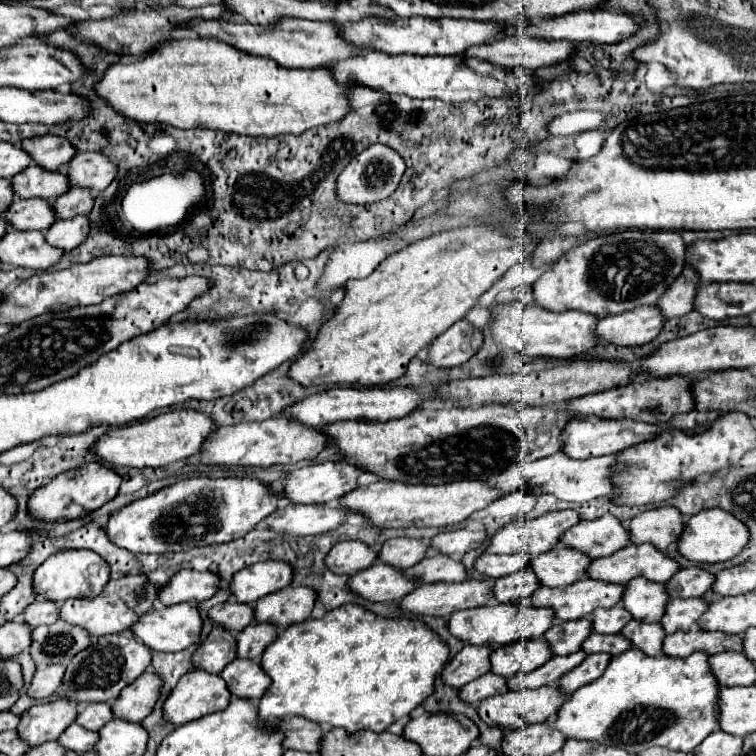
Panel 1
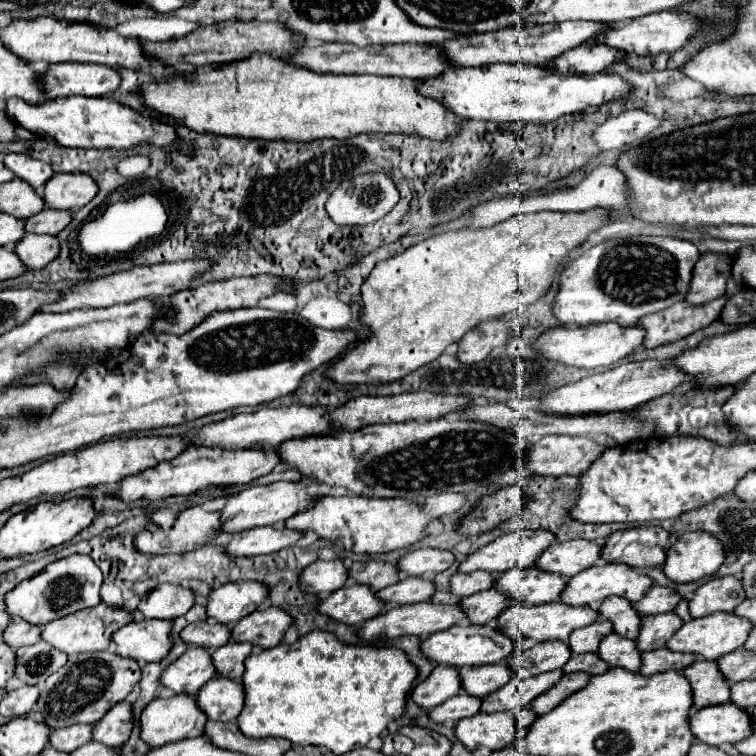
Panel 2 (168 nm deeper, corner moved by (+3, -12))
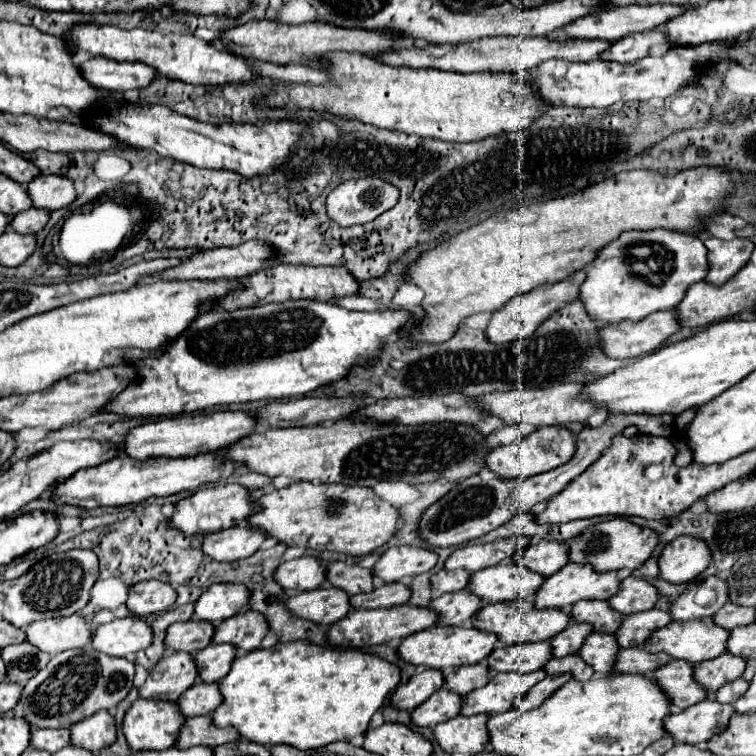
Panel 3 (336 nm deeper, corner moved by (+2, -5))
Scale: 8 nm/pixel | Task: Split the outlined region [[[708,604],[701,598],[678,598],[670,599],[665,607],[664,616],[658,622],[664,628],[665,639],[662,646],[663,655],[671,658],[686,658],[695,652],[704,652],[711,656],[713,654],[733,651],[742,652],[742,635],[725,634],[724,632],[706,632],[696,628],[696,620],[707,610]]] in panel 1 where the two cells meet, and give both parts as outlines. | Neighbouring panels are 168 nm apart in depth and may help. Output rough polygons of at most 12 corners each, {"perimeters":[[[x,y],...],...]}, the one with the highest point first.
{"perimeters":[[[701,598],[670,599],[665,634],[689,631],[707,610]],[[689,631],[665,635],[663,655],[742,652],[742,635]]]}

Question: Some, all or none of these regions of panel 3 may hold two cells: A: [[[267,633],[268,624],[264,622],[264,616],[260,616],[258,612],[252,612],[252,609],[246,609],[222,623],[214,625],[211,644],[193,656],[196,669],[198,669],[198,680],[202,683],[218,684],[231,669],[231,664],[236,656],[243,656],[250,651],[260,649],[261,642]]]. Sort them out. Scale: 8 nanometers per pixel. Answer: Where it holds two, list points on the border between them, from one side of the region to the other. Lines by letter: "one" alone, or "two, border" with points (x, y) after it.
A: two, border (211, 644), (229, 643), (235, 648), (236, 655)

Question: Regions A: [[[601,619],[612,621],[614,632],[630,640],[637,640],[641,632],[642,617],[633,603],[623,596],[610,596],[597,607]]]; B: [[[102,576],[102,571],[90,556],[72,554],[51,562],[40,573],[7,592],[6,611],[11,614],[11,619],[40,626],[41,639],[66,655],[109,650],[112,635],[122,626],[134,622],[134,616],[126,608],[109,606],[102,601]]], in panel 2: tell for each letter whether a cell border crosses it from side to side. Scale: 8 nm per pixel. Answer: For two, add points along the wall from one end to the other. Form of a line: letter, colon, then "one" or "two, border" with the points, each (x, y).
A: one
B: two, border (102, 602), (100, 601), (96, 605), (78, 609), (62, 617), (52, 619), (41, 627)

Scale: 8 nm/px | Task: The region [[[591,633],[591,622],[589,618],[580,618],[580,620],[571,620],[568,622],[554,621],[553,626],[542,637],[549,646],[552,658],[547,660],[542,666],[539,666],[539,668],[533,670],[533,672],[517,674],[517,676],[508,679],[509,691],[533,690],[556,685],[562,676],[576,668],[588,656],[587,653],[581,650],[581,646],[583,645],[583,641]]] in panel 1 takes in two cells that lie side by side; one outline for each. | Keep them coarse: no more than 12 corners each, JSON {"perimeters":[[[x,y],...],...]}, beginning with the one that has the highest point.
{"perimeters":[[[589,618],[554,621],[542,639],[552,656],[581,650]],[[583,650],[552,656],[508,679],[509,691],[556,685],[588,656]]]}

